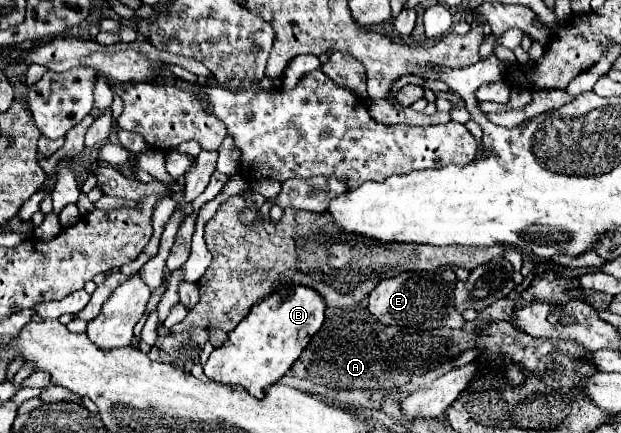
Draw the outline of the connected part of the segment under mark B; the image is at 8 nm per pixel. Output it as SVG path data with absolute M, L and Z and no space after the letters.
M285 284L273 292L273 296L259 300L249 316L229 332L227 342L215 348L205 362L207 378L221 384L241 384L251 396L261 398L269 384L275 384L299 358L309 344L311 336L321 328L325 320L325 302L319 292L301 284Z

